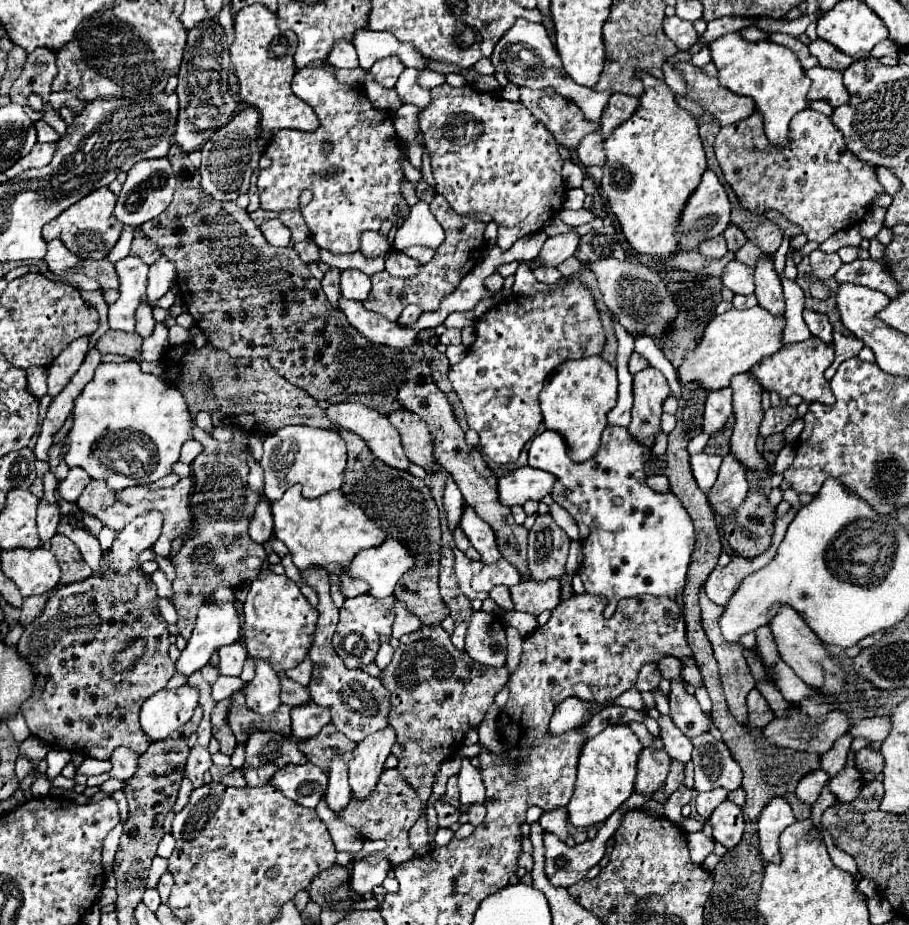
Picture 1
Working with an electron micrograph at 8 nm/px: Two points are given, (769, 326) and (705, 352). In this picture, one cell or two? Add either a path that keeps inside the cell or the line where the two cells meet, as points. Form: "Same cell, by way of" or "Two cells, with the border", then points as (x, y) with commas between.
Same cell, by way of (728, 344)

